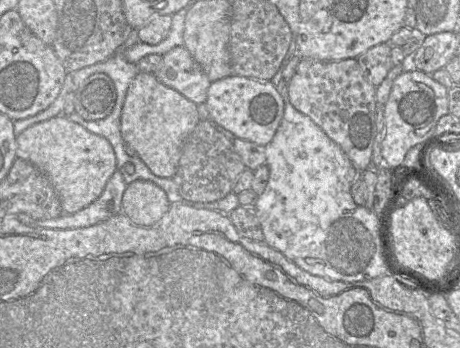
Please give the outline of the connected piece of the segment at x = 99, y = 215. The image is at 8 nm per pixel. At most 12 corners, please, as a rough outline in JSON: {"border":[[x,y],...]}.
{"border":[[116,169],[102,194],[74,214],[37,221],[51,229],[89,227],[122,212],[127,184]]}

